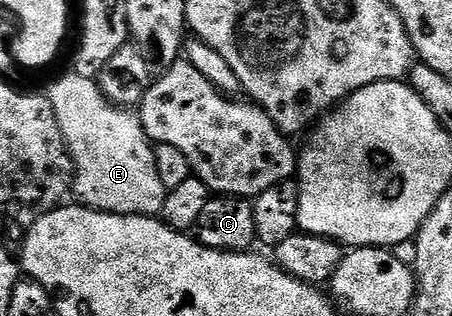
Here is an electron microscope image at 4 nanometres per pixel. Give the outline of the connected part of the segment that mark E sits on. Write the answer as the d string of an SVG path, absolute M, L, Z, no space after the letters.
M74 73L61 76L45 91L45 98L51 102L71 162L75 164L73 191L79 194L78 202L118 215L162 216L168 189L161 185L155 149L138 114L110 103L95 79Z

